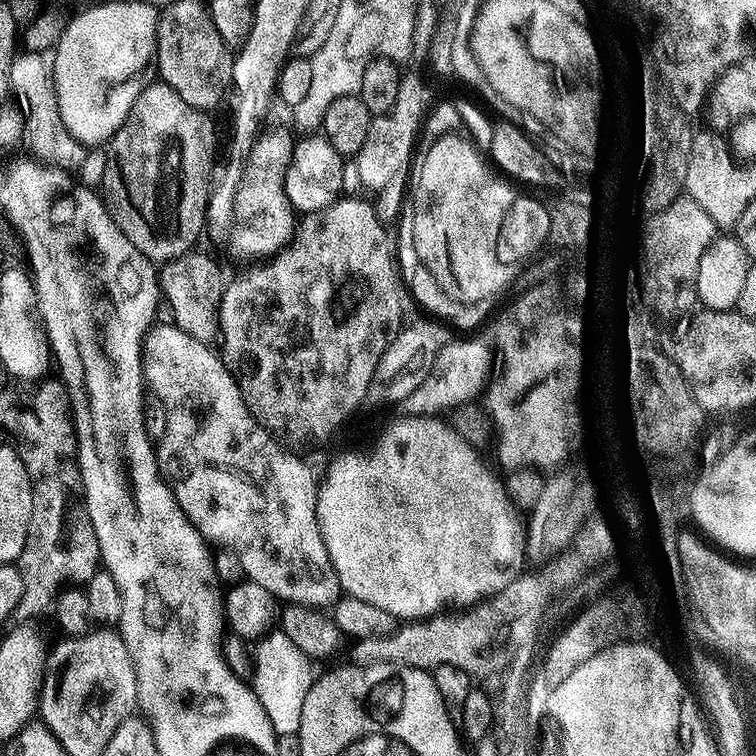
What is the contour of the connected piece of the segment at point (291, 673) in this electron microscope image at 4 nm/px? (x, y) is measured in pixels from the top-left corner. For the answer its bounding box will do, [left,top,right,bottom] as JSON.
[250,630,314,735]

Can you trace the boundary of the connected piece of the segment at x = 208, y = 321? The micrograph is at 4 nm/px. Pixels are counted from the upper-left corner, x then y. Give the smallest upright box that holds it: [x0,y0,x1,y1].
[158,250,226,337]

